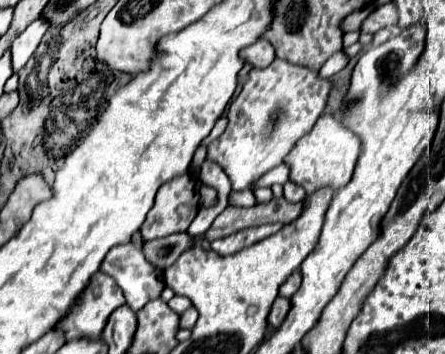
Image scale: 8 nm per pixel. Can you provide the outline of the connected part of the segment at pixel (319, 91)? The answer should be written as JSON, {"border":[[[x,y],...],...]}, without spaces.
{"border":[[[275,58],[267,68],[253,68],[249,72],[249,78],[247,78],[243,90],[229,104],[227,130],[207,146],[207,158],[217,162],[223,168],[223,172],[227,174],[227,178],[231,182],[231,192],[251,190],[251,186],[257,182],[257,178],[261,174],[265,174],[267,170],[271,170],[283,162],[283,158],[289,154],[289,150],[295,146],[295,142],[315,126],[317,118],[321,116],[321,112],[327,104],[331,86],[333,86],[331,80],[321,78],[317,70],[311,70],[307,66],[295,66],[281,58]]]}

